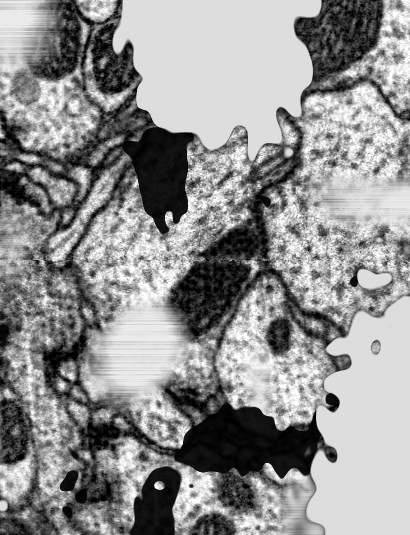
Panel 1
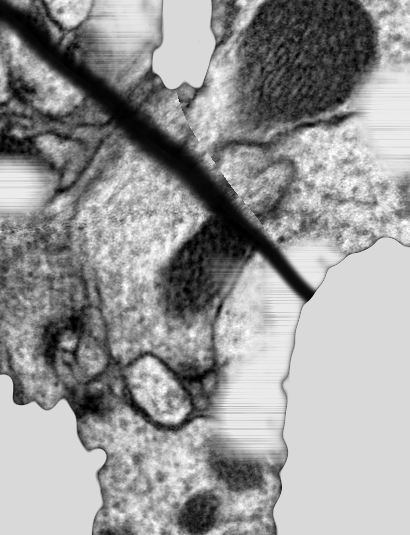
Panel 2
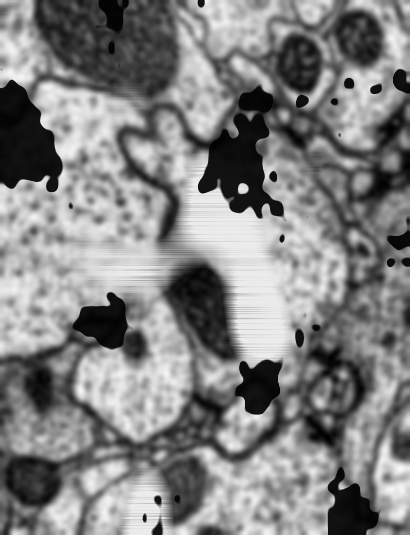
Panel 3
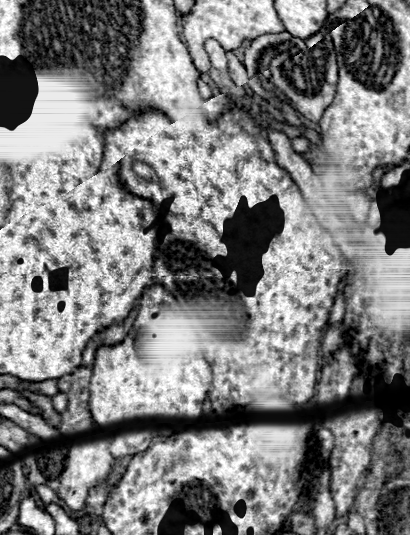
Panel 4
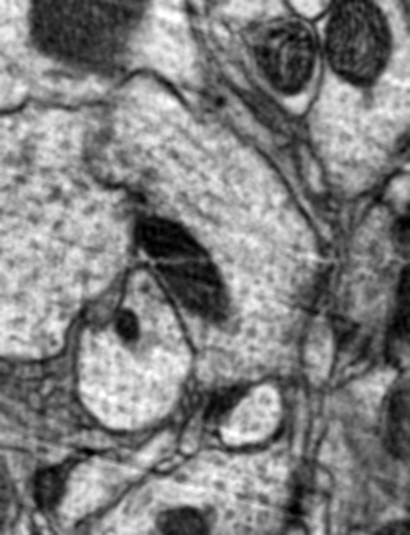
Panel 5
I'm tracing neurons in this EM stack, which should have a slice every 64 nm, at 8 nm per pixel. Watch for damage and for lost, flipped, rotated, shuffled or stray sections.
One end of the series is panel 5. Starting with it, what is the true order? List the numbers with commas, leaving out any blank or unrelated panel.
5, 4, 1, 2, 3

